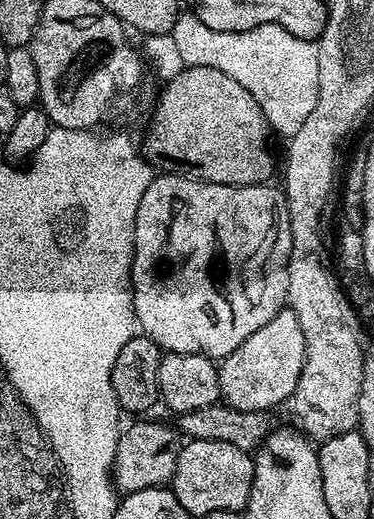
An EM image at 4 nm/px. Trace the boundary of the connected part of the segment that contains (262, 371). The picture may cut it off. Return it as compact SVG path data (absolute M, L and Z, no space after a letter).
M289 309L281 310L269 325L261 325L257 333L245 337L241 345L232 355L226 355L218 364L219 369L219 393L222 402L233 409L242 411L265 411L270 412L271 407L278 403L285 404L292 398L297 389L298 378L301 377L302 365L305 361L305 335L301 333L301 323Z

